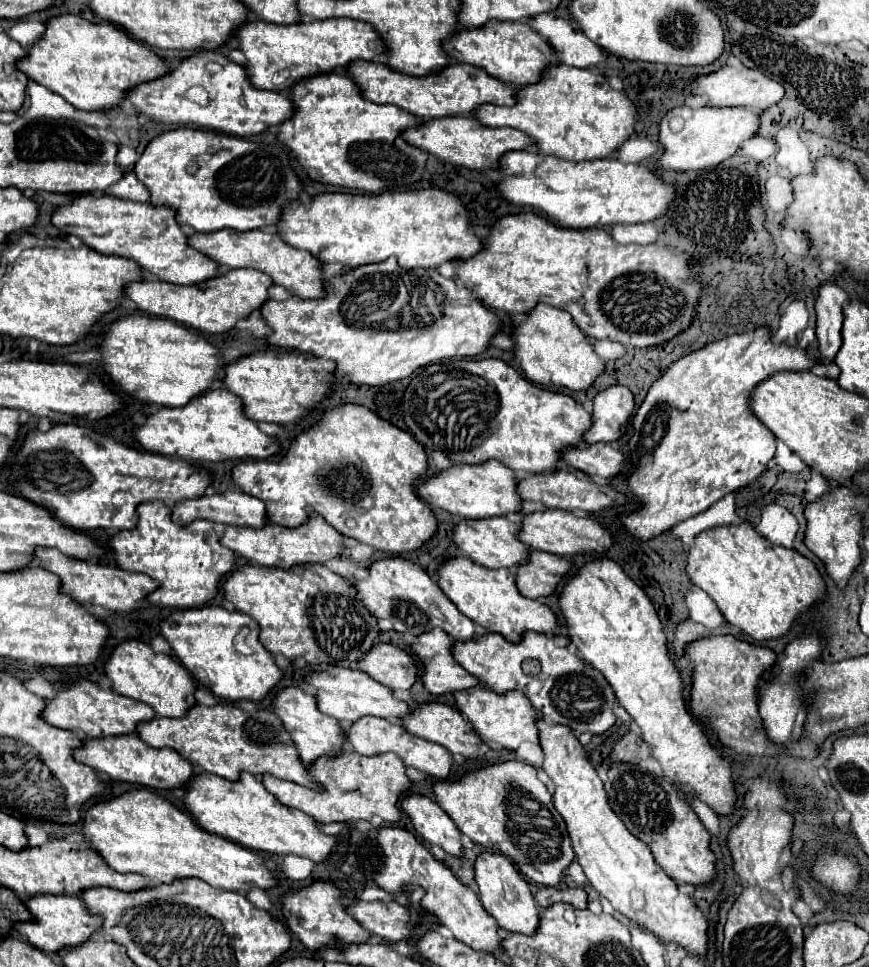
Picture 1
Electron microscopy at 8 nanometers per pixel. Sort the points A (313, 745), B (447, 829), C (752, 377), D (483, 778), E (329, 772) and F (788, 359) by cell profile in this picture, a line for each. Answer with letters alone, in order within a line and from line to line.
A
B
C F
D
E

